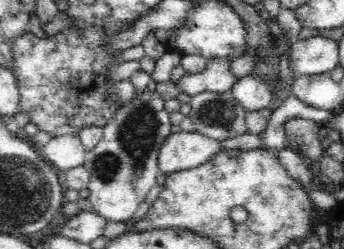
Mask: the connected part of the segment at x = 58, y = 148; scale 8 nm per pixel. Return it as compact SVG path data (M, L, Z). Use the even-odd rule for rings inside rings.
M78 135L57 136L40 150L41 157L62 172L83 166L89 152L83 147Z

